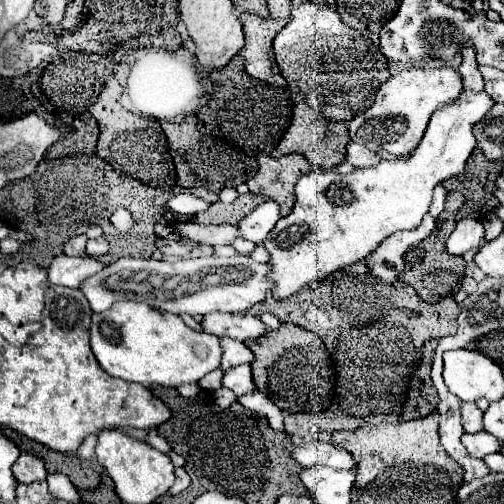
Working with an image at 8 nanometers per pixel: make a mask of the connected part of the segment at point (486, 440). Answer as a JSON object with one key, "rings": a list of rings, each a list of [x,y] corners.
{"rings":[[[484,430],[478,434],[464,434],[462,444],[468,450],[468,454],[474,458],[484,458],[486,454],[500,452],[500,448],[502,448],[502,444],[492,434],[488,434]]]}

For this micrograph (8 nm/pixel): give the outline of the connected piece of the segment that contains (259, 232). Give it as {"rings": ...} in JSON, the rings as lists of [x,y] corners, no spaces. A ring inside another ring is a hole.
{"rings":[[[268,200],[260,204],[252,214],[248,214],[244,220],[238,222],[240,236],[256,244],[262,244],[262,240],[274,228],[278,218],[280,218],[280,206],[274,204],[274,200]]]}

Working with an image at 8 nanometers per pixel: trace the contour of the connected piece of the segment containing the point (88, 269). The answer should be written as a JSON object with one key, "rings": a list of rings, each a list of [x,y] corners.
{"rings":[[[56,256],[48,268],[50,282],[68,286],[68,288],[80,288],[82,282],[94,274],[98,274],[104,268],[102,262],[90,256],[70,258],[70,256]]]}

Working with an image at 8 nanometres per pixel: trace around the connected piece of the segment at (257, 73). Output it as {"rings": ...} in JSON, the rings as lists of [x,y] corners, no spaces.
{"rings":[[[240,14],[240,20],[244,24],[246,36],[246,44],[240,50],[240,54],[244,56],[244,70],[252,78],[258,78],[266,84],[282,86],[282,76],[272,54],[272,44],[264,40],[274,38],[280,32],[280,28],[284,28],[284,24],[272,24],[272,18],[262,20],[260,24],[260,16],[254,14]]]}

